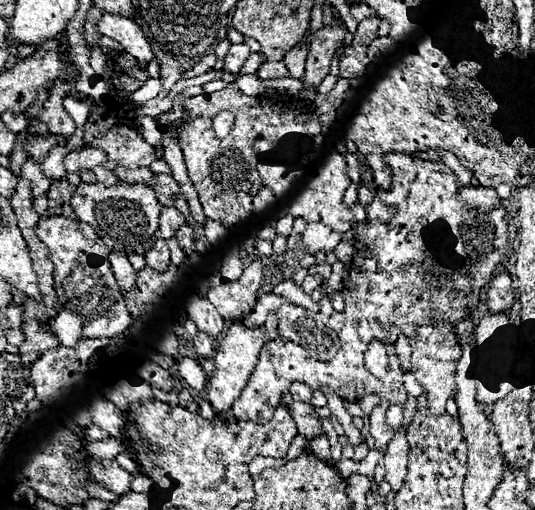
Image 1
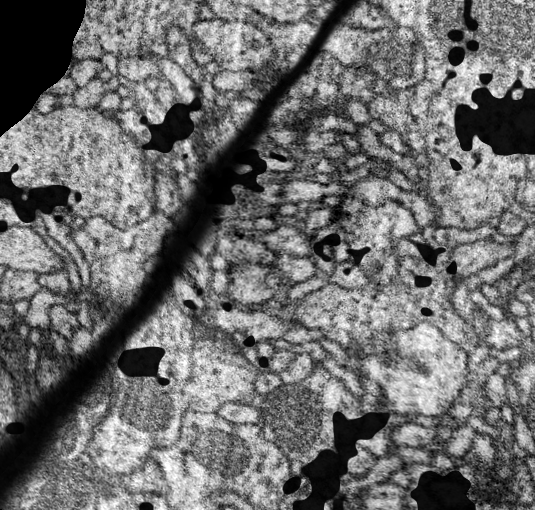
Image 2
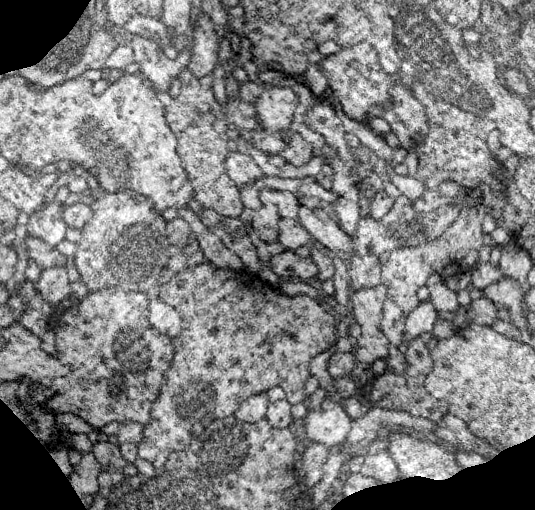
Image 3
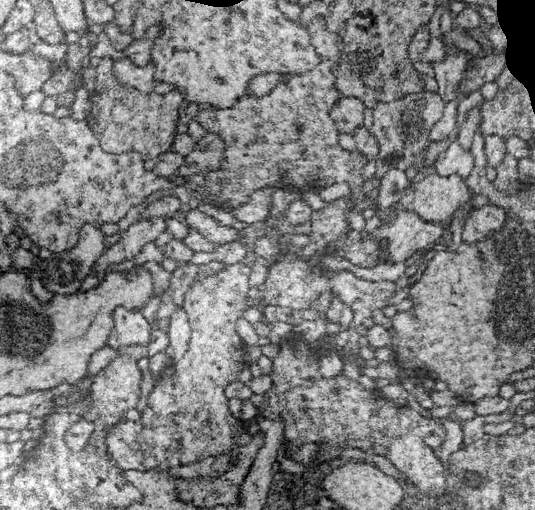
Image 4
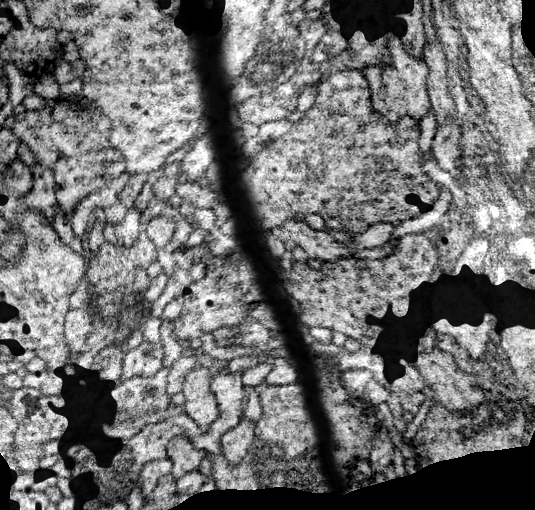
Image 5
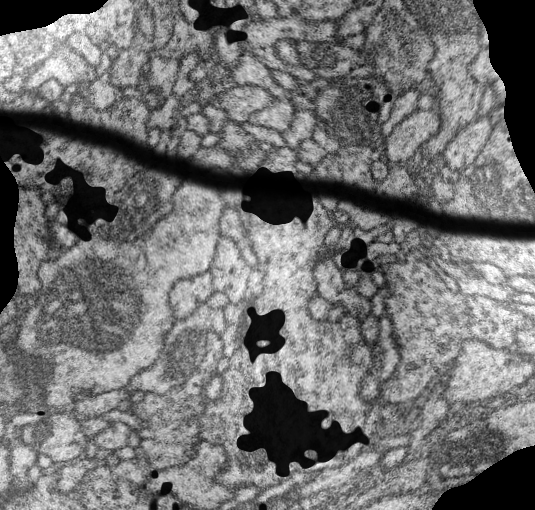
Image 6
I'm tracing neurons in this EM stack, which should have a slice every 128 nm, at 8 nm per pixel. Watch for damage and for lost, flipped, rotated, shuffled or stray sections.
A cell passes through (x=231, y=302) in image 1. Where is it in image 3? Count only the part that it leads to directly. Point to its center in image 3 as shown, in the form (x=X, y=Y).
(x=327, y=266)

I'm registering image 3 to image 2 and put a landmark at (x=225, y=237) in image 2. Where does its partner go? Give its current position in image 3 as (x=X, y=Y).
(x=321, y=233)

